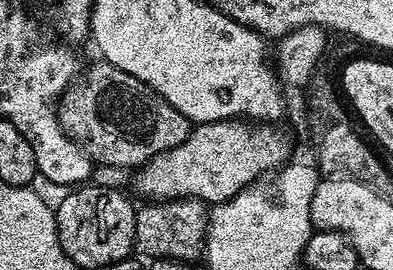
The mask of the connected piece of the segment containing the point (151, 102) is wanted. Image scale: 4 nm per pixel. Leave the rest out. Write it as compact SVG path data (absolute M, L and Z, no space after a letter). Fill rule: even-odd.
M112 64L107 70L111 70L109 84L97 94L93 102L95 106L71 112L71 116L67 116L69 120L59 118L59 125L68 138L79 143L96 165L136 169L146 160L185 142L193 124L185 118L185 114L181 114L181 110L169 106L161 94L145 86L145 82L133 78L133 74L125 74L125 70Z

